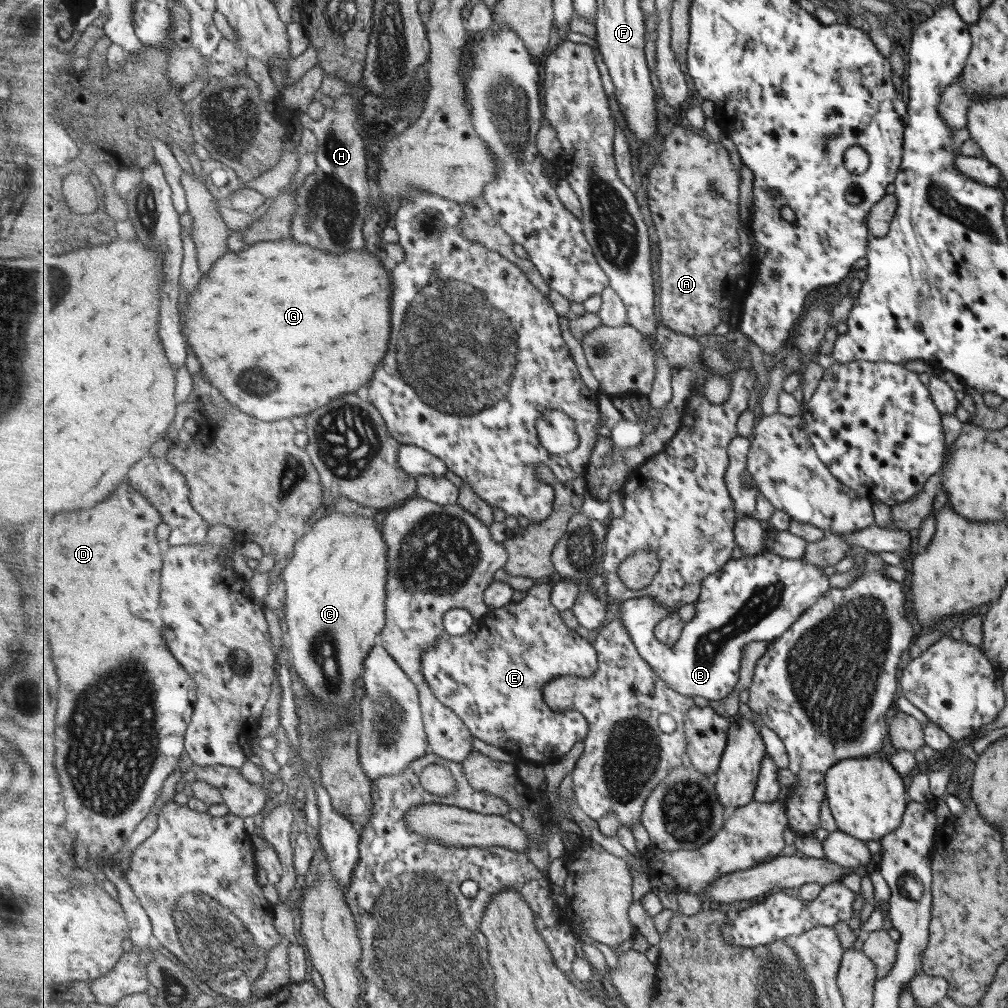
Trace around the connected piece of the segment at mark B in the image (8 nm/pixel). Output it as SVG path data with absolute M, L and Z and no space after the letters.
M768 551L759 556L731 559L704 580L695 615L685 624L676 646L660 642L655 636L655 625L671 615L655 598L641 596L622 601L616 616L621 616L637 650L661 680L685 696L719 700L729 696L739 684L741 656L747 644L753 640L772 642L785 634L801 613L829 589L828 576L821 570L803 557L788 559Z

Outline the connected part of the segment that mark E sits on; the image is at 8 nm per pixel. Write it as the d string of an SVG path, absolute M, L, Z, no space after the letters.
M547 581L535 584L529 589L529 594L527 594L523 600L512 601L498 609L490 608L484 616L485 622L483 627L481 627L477 633L453 636L452 634L445 632L445 634L441 635L441 639L437 639L437 644L436 646L433 646L432 650L425 651L424 656L425 680L427 680L432 686L432 690L436 693L437 698L439 698L445 706L453 709L455 713L465 721L465 725L469 728L469 731L474 735L474 737L482 740L486 744L509 752L514 755L517 760L542 765L547 763L553 764L564 758L567 752L575 746L575 742L585 742L591 728L584 716L584 713L581 711L575 709L556 711L549 707L549 703L545 701L544 688L547 687L552 680L559 678L559 676L581 676L585 678L593 678L600 667L600 659L595 645L591 644L589 640L583 638L581 634L577 634L575 629L569 628L569 626L563 622L561 611L552 603L552 592L553 585L551 585L551 583L549 584Z

